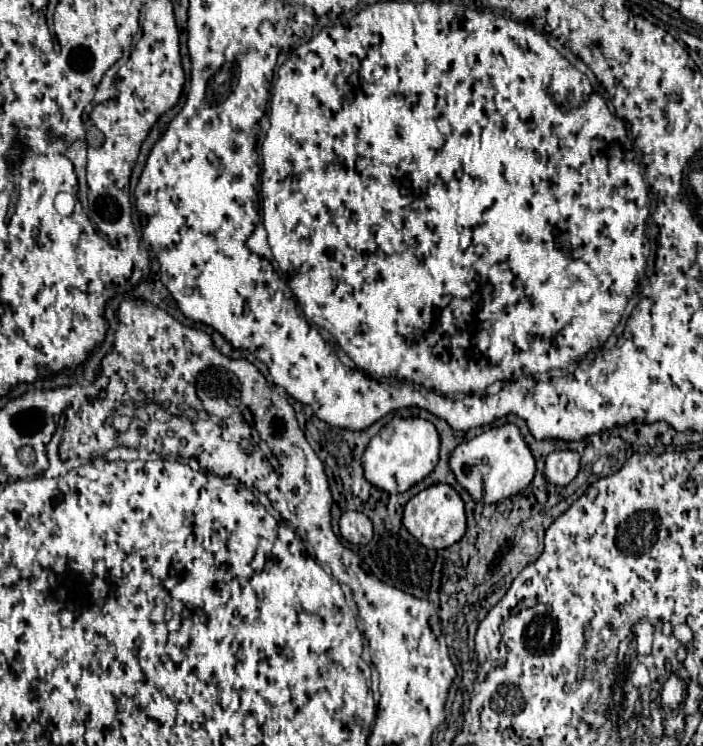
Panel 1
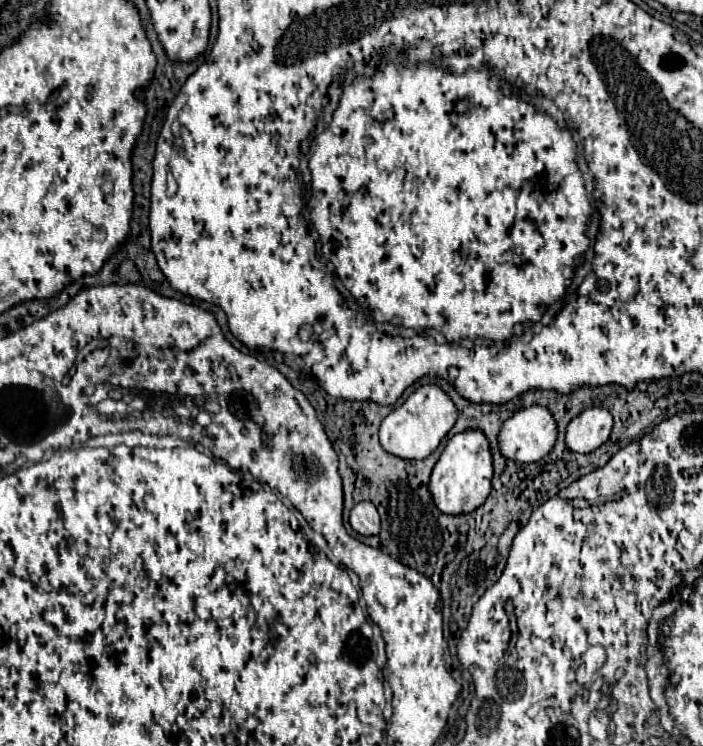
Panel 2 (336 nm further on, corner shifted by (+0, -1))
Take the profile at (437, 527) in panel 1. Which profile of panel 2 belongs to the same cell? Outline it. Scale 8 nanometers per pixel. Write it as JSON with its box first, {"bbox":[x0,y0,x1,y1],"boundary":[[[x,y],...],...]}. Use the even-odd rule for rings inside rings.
{"bbox":[429,431,491,515],"boundary":[[[465,431],[457,433],[445,445],[439,461],[433,467],[429,479],[429,493],[433,497],[435,507],[445,515],[463,515],[481,507],[491,491],[491,453],[489,441],[481,431]]]}

